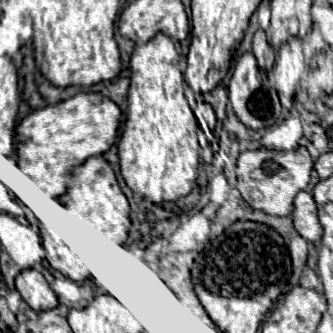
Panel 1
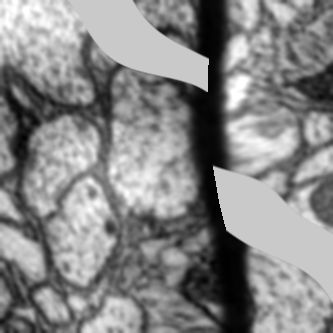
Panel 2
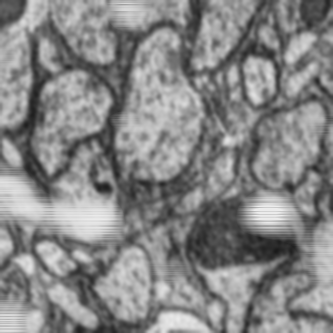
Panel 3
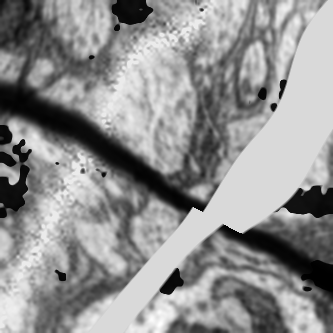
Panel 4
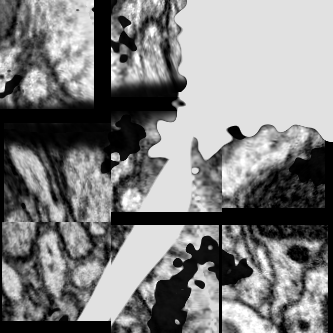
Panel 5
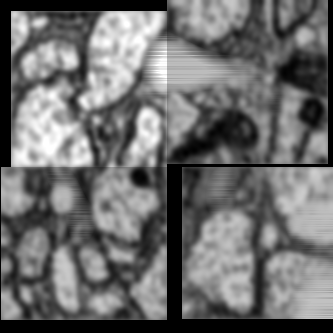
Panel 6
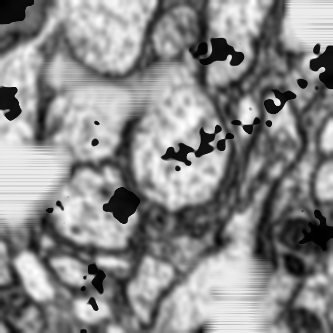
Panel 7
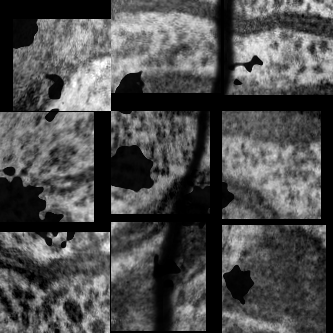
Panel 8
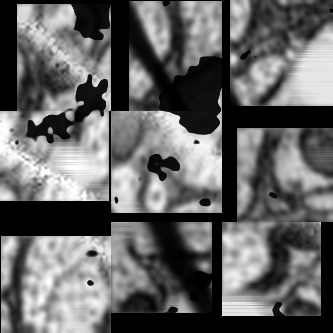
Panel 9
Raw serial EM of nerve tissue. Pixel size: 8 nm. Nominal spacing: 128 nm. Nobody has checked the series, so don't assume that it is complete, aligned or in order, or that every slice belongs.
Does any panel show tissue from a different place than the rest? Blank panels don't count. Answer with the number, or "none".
8

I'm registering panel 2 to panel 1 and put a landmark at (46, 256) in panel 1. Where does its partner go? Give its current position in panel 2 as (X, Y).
(53, 270)

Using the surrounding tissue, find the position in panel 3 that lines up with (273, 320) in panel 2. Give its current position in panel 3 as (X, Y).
(330, 293)

